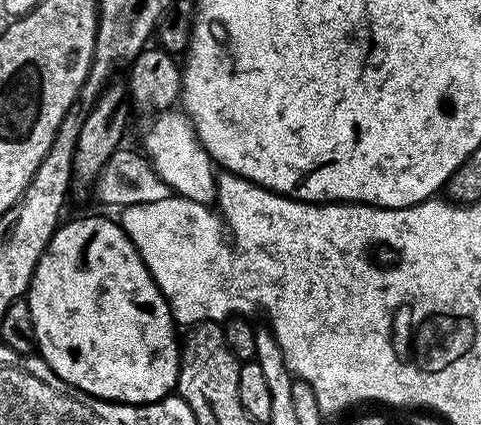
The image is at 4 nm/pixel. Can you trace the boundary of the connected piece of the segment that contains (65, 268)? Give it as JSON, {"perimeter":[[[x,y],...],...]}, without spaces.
{"perimeter":[[[92,215],[89,219],[72,219],[61,222],[52,235],[52,239],[44,246],[42,257],[38,261],[35,273],[32,274],[32,284],[26,292],[26,302],[30,309],[30,317],[34,321],[34,333],[36,334],[35,350],[40,351],[39,358],[47,363],[49,369],[62,381],[66,381],[79,391],[85,391],[87,395],[93,395],[95,399],[108,399],[112,403],[157,403],[160,399],[167,399],[176,391],[176,379],[180,375],[180,348],[178,335],[176,339],[177,324],[172,317],[172,310],[168,308],[168,302],[158,289],[158,285],[152,280],[152,275],[146,269],[138,249],[130,241],[130,237],[124,232],[123,227],[115,218],[99,219]]]}

